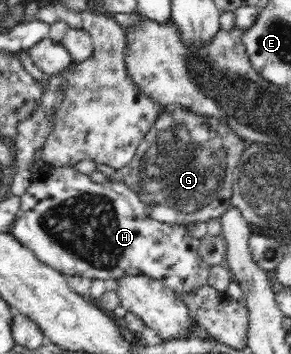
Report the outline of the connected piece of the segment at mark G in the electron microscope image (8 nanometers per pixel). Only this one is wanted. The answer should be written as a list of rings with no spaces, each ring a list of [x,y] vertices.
[[[171,108],[157,115],[153,126],[140,141],[134,159],[126,167],[116,171],[107,165],[96,164],[95,170],[115,183],[124,182],[135,191],[140,201],[150,207],[149,215],[152,219],[160,223],[190,227],[196,223],[207,224],[212,219],[220,219],[228,207],[232,206],[234,173],[247,146],[248,143],[238,137],[223,120],[214,116],[192,115],[181,108]]]

